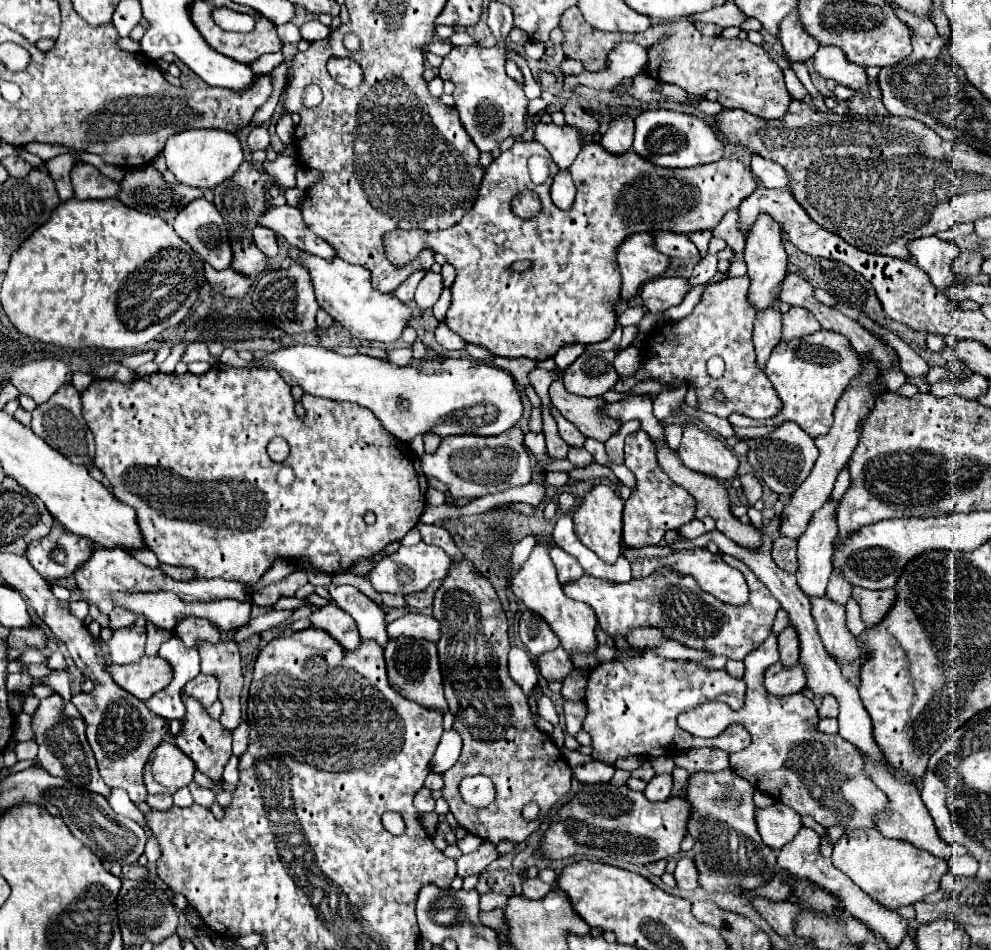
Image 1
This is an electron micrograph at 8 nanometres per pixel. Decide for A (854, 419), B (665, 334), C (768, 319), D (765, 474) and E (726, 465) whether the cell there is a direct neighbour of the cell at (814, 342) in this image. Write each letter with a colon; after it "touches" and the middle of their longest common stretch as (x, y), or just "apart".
A: touches (840, 398)
B: touches (767, 417)
C: touches (770, 354)
D: touches (799, 426)
E: apart

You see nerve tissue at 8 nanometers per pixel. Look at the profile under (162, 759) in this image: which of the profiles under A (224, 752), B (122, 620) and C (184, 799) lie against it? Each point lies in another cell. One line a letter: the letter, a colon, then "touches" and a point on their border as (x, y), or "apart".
A: touches (185, 754)
B: apart
C: touches (179, 789)

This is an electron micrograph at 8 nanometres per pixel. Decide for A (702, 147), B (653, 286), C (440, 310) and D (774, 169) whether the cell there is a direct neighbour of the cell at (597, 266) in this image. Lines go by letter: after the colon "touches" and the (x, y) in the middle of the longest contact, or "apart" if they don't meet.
A: touches (672, 168)
B: apart
C: touches (449, 305)
D: touches (754, 173)

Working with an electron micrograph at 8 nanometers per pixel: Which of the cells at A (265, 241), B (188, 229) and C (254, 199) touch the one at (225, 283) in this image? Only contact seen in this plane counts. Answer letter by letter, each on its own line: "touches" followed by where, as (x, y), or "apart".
A: apart
B: touches (216, 269)
C: touches (240, 273)

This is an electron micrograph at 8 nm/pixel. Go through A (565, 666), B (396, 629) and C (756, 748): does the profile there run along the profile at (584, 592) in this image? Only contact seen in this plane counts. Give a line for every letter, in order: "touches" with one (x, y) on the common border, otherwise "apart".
A: apart
B: apart
C: touches (758, 646)

